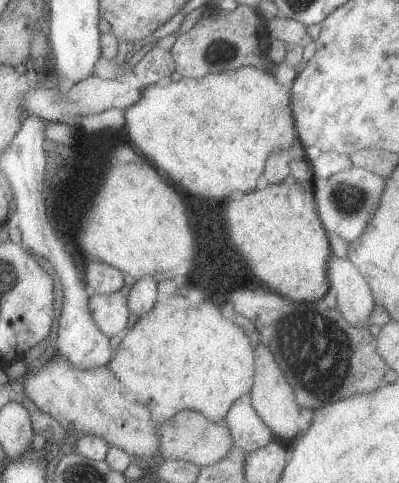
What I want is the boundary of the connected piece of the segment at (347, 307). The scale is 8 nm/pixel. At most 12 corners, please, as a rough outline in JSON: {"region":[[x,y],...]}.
{"region":[[348,258],[327,265],[336,309],[353,326],[370,327],[373,293]]}

